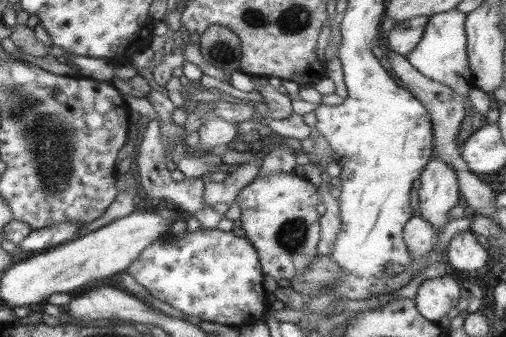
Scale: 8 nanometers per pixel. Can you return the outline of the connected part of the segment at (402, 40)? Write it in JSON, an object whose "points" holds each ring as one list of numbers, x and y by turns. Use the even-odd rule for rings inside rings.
{"points":[[422,16,395,23,394,27,388,31,388,37,386,37,387,48,406,57,420,41,428,19,428,16]]}

